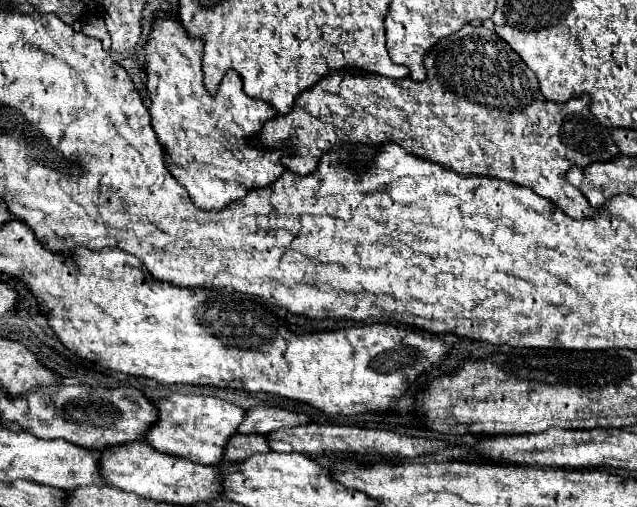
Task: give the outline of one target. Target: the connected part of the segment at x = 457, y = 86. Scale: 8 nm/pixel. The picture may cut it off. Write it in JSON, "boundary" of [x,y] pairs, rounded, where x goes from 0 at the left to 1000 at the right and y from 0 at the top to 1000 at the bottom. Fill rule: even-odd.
{"boundary":[[[735,47],[716,67],[691,79],[681,99],[669,107],[666,130],[672,138],[666,162],[615,158],[593,146],[571,146],[565,138],[521,142],[496,170],[474,181],[455,225],[436,225],[414,245],[414,260],[405,264],[408,288],[455,292],[458,300],[441,314],[443,323],[449,331],[471,331],[465,343],[480,347],[499,331],[502,312],[527,284],[600,288],[619,280],[650,308],[666,308],[669,316],[706,327],[706,335],[722,343],[772,347],[835,371],[845,387],[867,394],[895,430],[929,426],[932,410],[923,402],[920,387],[889,355],[889,339],[898,327],[917,331],[929,320],[961,320],[973,308],[973,296],[964,284],[958,256],[929,229],[926,189],[907,189],[889,205],[854,197],[848,189],[841,146],[791,79],[785,83],[779,63],[763,59],[760,51]]]}

